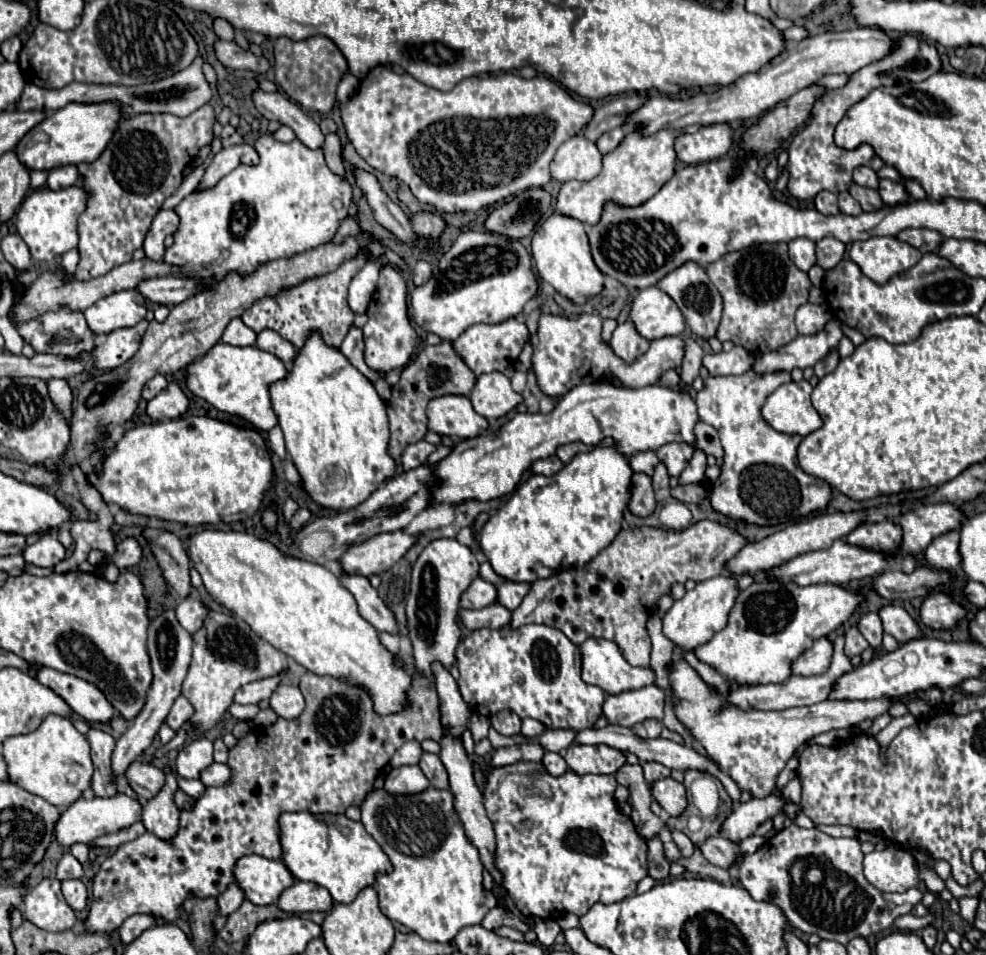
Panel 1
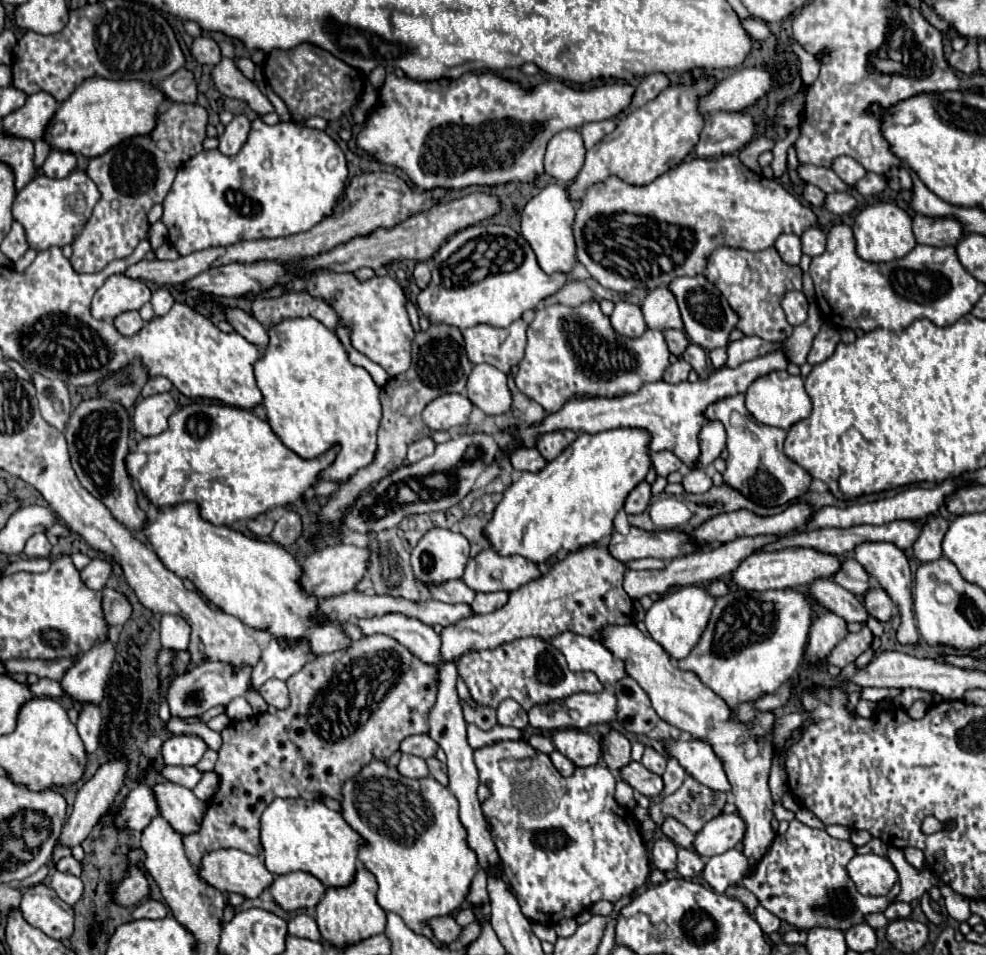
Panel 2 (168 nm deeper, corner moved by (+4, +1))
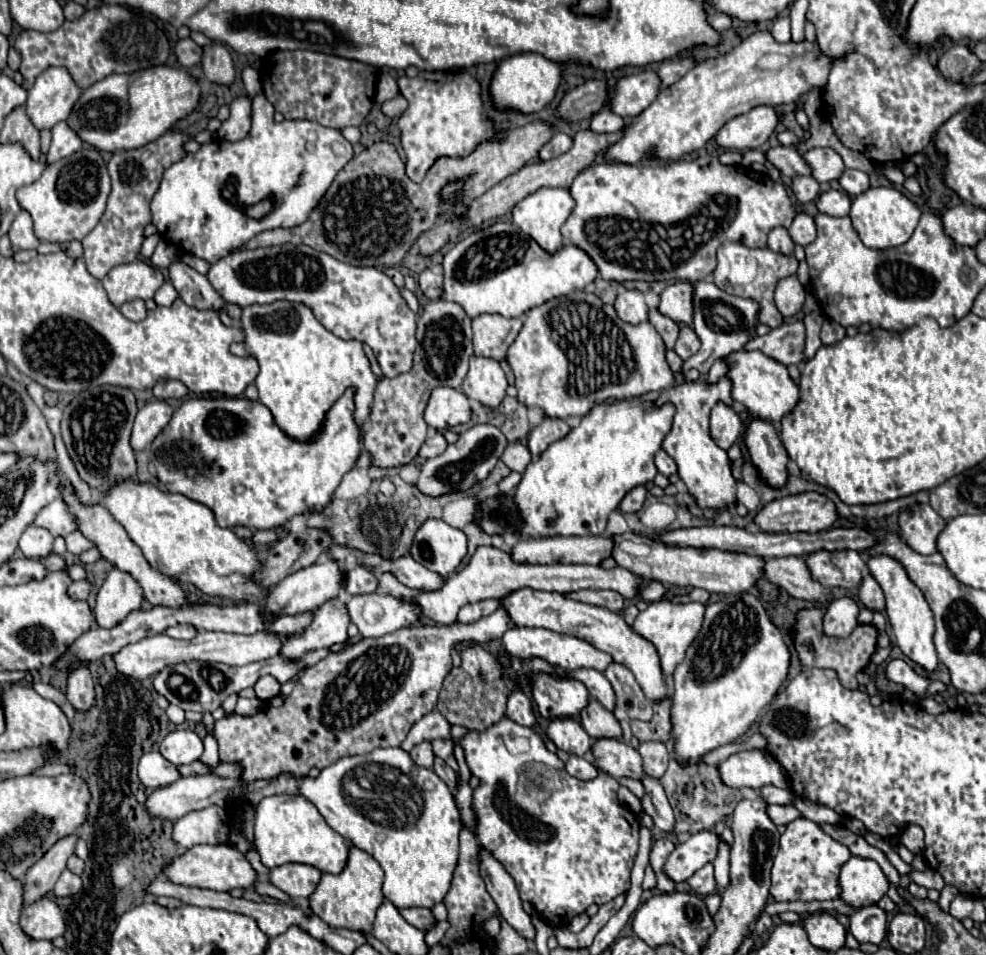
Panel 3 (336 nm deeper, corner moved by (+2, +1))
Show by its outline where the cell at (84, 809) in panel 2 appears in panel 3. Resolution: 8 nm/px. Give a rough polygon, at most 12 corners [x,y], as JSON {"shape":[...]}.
{"shape":[[77,835],[59,839],[25,875],[25,905],[53,891]]}

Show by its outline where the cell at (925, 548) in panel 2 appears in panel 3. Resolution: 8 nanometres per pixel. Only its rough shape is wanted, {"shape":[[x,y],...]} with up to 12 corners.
{"shape":[[931,505],[899,515],[903,541],[921,555],[937,551],[945,519]]}

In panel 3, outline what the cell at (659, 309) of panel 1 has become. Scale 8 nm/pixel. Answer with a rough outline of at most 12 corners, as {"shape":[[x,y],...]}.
{"shape":[[691,283],[663,289],[659,313],[675,323],[693,323]]}

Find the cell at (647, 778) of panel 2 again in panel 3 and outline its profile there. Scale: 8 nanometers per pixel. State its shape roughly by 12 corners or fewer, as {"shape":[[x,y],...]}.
{"shape":[[617,739],[597,741],[599,769],[641,781],[639,753]]}

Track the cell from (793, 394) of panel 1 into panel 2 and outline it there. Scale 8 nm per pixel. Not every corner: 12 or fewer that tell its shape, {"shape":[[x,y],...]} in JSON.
{"shape":[[757,377],[745,405],[759,423],[789,429],[809,417],[803,379]]}

